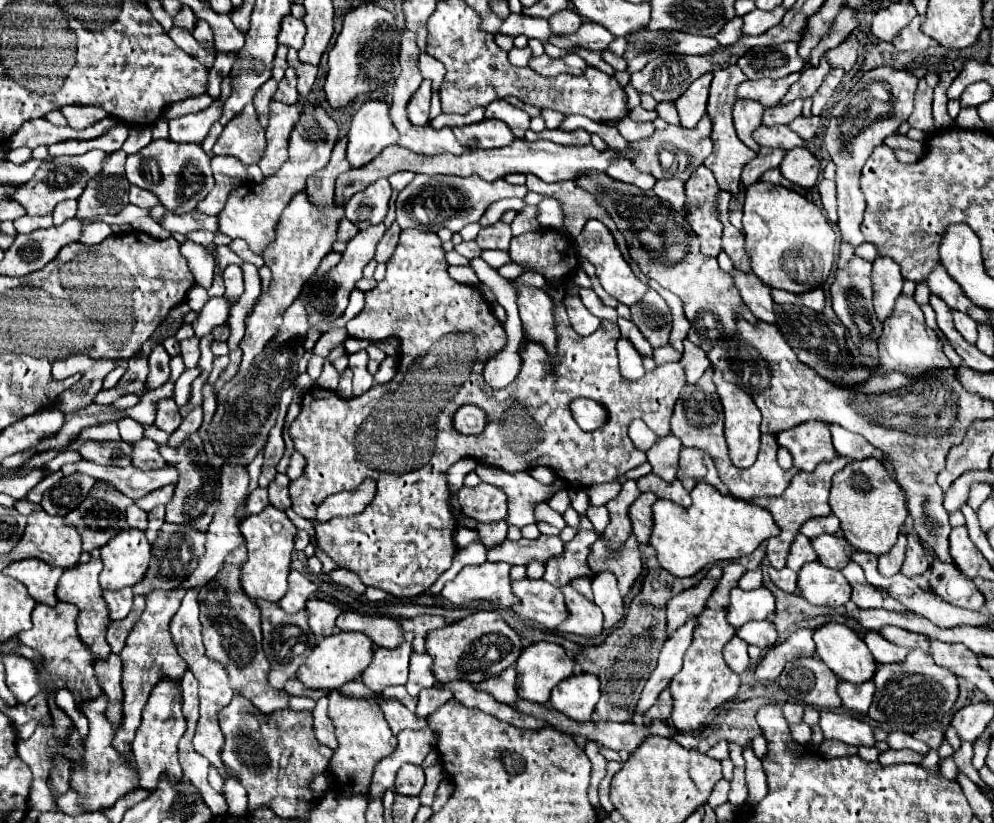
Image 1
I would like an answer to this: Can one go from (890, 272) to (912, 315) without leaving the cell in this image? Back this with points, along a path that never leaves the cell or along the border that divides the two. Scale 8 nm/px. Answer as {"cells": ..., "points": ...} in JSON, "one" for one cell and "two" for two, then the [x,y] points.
{"cells":"two","points":[[882,322],[891,315],[892,310],[895,308],[895,303],[901,294],[904,280]]}

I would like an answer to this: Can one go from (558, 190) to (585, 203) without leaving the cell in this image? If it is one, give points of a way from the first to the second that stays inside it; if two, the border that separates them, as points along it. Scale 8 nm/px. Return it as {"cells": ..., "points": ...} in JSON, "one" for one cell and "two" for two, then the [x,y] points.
{"cells":"one","points":[[572,200]]}

